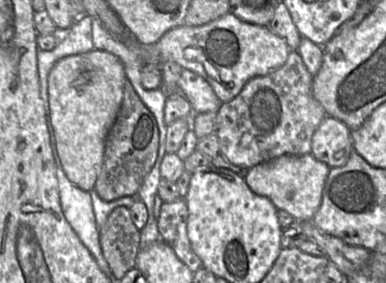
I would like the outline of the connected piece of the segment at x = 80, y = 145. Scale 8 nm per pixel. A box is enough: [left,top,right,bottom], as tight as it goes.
[49,49,125,191]

